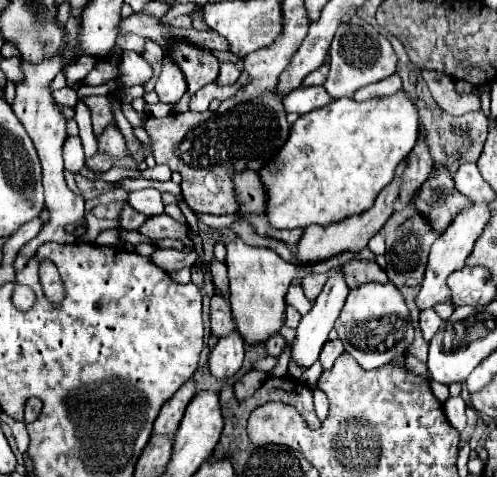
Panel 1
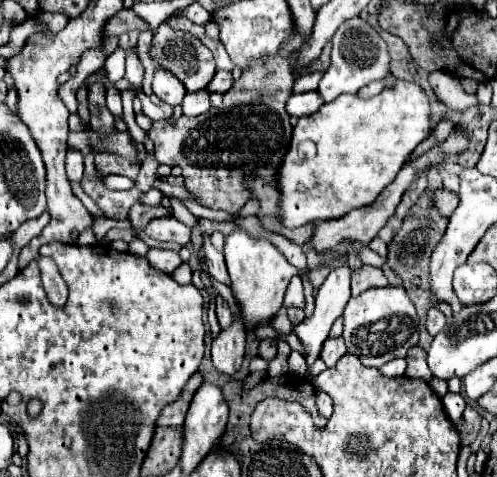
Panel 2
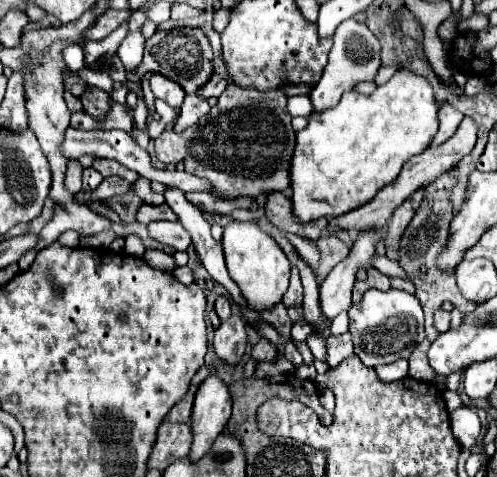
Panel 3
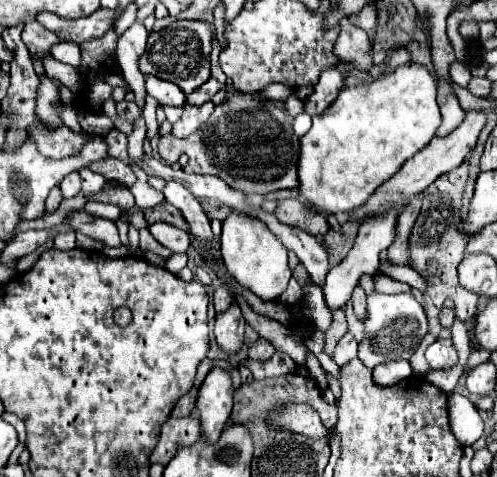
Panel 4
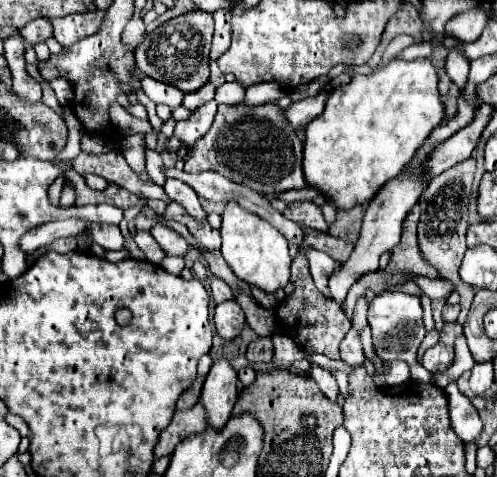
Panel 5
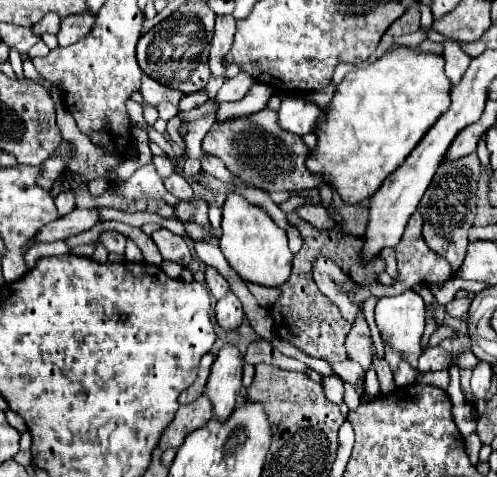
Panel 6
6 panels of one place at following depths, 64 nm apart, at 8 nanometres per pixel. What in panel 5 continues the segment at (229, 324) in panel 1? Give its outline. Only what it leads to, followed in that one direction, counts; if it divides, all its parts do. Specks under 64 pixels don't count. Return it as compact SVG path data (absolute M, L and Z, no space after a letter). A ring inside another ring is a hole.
M216 276L210 278L210 290L212 290L214 304L222 304L224 300L230 300L232 298L232 292L230 292L228 284L224 284L224 280L220 280Z

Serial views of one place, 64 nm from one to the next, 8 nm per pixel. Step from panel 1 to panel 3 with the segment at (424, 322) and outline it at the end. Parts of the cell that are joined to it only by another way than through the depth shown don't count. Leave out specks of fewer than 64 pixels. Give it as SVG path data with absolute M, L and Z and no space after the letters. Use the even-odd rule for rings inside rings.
M436 310L434 312L434 328L438 332L446 332L450 328L450 312L446 310Z

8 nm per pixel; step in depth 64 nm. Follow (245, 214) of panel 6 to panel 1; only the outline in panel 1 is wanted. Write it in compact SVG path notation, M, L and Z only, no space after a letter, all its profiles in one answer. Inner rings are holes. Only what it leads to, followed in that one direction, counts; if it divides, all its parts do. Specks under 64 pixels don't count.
M234 238L228 246L228 256L226 256L226 266L228 266L228 276L230 276L230 308L232 308L232 318L236 322L236 330L240 336L244 336L244 342L254 346L260 342L266 342L270 336L274 336L282 326L284 326L284 308L286 308L286 292L292 282L292 278L304 278L311 273L327 273L332 269L342 266L352 258L368 258L374 260L374 254L364 248L362 252L353 254L345 252L330 258L324 262L318 262L308 266L297 266L292 262L282 260L276 252L268 248L256 248L244 244L240 238Z

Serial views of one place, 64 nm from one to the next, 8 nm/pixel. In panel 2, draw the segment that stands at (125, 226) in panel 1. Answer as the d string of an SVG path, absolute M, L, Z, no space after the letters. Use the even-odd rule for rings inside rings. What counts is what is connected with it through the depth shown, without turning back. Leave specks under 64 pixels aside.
M134 204L128 212L128 222L140 230L144 228L152 218L160 218L160 216L166 216L168 210L164 206L156 206L156 208L150 208L150 206L144 206L144 204Z

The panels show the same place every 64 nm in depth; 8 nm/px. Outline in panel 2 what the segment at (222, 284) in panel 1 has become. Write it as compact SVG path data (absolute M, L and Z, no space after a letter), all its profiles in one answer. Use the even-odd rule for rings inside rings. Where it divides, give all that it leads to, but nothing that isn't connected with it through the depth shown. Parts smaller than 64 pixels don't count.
M204 238L204 252L206 252L206 264L208 264L210 276L222 284L230 284L230 276L228 276L226 264L224 264L224 256L210 244L210 238Z

